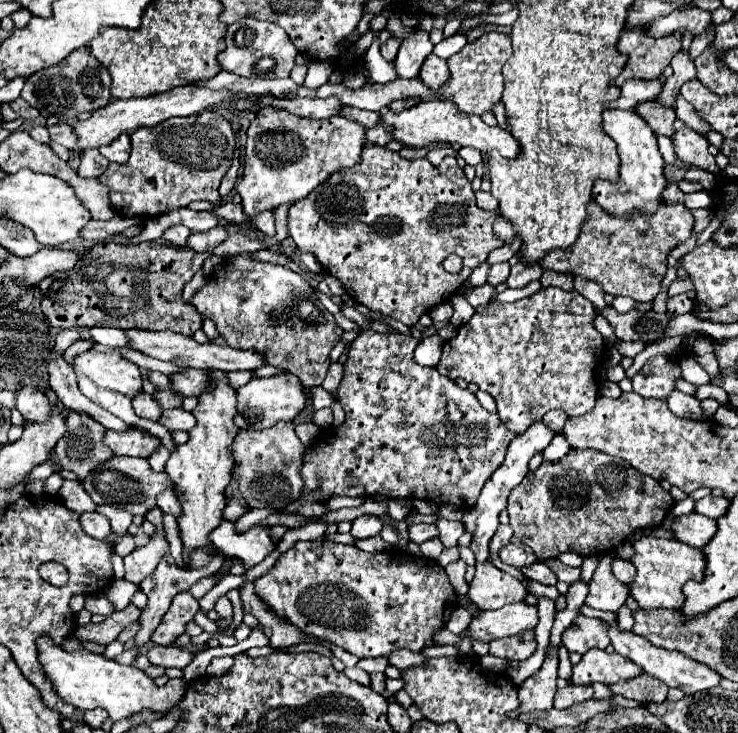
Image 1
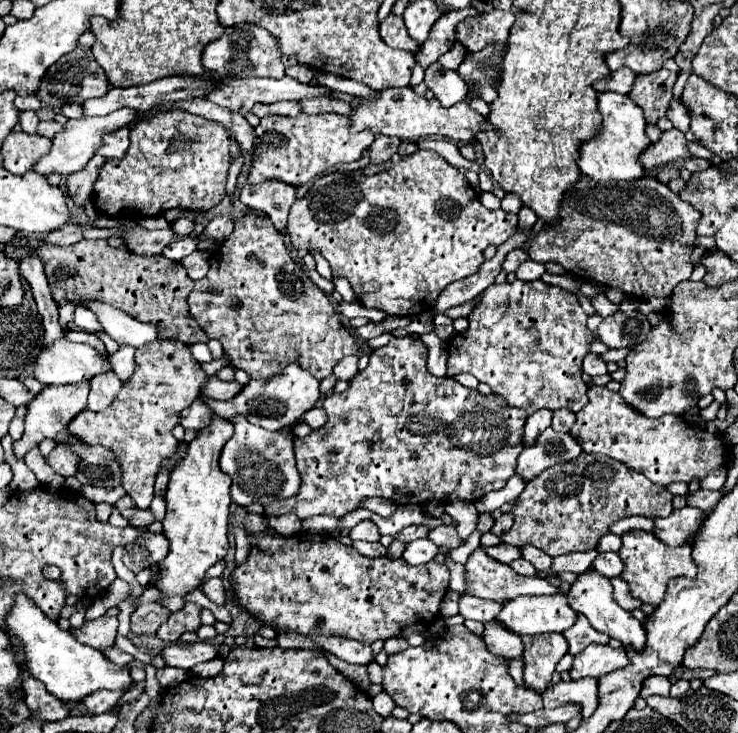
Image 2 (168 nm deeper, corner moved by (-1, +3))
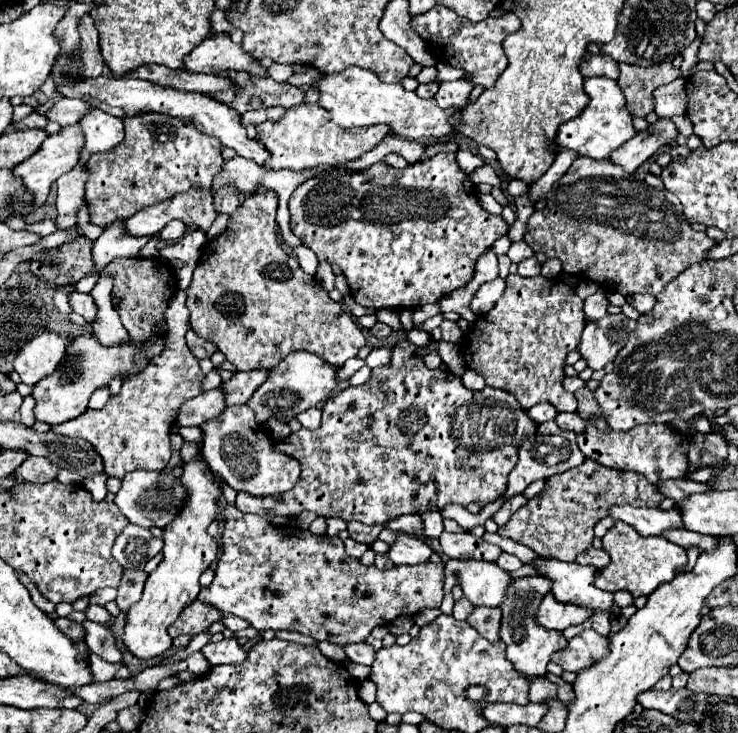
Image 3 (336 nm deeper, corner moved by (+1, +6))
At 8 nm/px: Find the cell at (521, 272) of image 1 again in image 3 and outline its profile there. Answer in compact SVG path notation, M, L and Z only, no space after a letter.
M536 256L520 262L518 264L518 274L520 276L538 276L540 274L540 262L536 260Z

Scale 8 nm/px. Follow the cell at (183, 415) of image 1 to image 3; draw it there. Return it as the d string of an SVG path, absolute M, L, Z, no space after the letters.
M222 388L200 392L196 398L188 400L178 414L178 426L200 426L210 418L216 418L226 410Z

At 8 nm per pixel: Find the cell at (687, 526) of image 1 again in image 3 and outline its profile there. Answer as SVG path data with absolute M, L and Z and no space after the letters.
M612 506L610 516L614 520L626 522L642 536L658 536L664 530L682 528L682 518L676 508L634 508L634 506Z

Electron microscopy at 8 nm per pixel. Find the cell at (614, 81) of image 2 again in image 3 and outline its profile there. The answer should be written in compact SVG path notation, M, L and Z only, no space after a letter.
M586 54L584 60L580 62L580 74L584 78L592 78L592 76L608 76L608 78L618 78L618 62L608 58L608 56L600 56L600 54Z

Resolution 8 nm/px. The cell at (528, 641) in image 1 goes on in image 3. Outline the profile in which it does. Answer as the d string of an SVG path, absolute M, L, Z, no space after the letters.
M476 606L472 610L472 614L466 618L466 622L476 628L486 640L490 642L496 642L498 640L498 628L500 628L500 610L496 608L482 608L482 606Z

